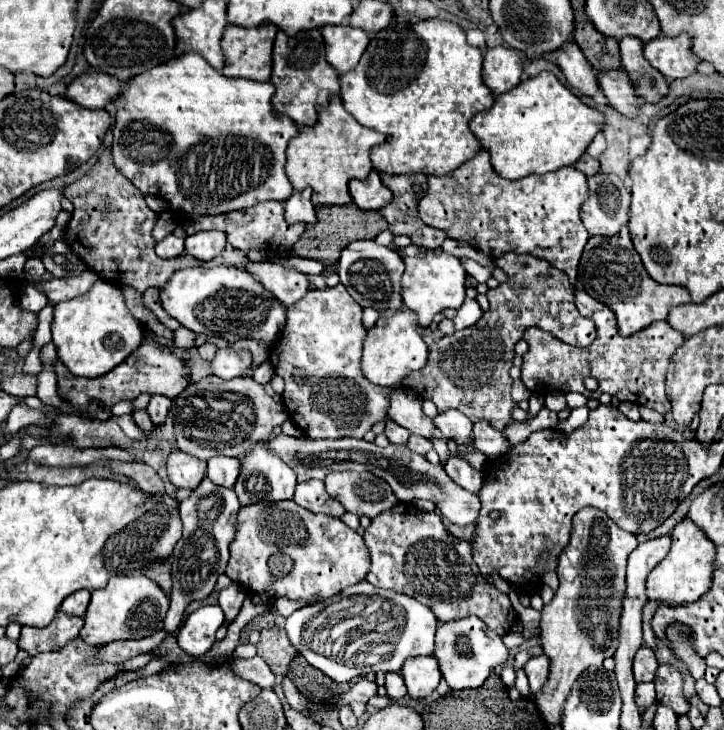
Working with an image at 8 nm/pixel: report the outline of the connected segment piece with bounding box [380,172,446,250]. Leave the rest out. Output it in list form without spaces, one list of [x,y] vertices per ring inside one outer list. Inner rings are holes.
[[[380,174],[384,186],[388,186],[394,194],[394,200],[390,204],[386,204],[380,214],[388,220],[388,228],[394,236],[398,234],[404,234],[408,238],[412,238],[412,244],[416,246],[424,246],[424,248],[438,248],[442,246],[442,242],[446,240],[446,232],[444,230],[438,230],[438,228],[432,228],[428,224],[424,224],[420,218],[418,218],[418,202],[420,198],[426,194],[426,174]]]

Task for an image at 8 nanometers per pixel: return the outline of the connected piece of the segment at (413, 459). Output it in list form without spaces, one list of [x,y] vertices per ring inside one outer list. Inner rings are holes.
[[[286,434],[274,436],[268,440],[268,450],[280,456],[298,476],[298,482],[306,482],[312,478],[326,478],[330,472],[336,470],[350,470],[350,472],[372,472],[378,478],[384,478],[400,502],[412,502],[414,498],[432,500],[442,516],[452,524],[466,526],[478,520],[480,512],[480,498],[476,494],[468,494],[468,490],[456,486],[444,474],[442,466],[432,466],[424,456],[408,450],[404,444],[390,444],[386,448],[376,446],[374,442],[356,440],[356,438],[336,438],[336,440],[312,440],[312,438],[292,438]]]

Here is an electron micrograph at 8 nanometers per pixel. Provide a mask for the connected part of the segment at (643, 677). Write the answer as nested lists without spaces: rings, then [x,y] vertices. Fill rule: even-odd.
[[[642,646],[636,656],[634,656],[634,678],[636,682],[650,682],[656,676],[656,668],[658,668],[658,660],[654,656],[654,652],[646,646]]]

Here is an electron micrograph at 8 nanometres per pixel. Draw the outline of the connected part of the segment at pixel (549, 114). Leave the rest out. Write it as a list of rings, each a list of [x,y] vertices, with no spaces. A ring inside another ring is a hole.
[[[540,72],[514,90],[496,96],[494,106],[476,114],[470,122],[470,130],[480,138],[482,148],[490,150],[494,170],[508,180],[572,166],[602,128],[604,114],[586,106],[552,72]]]

